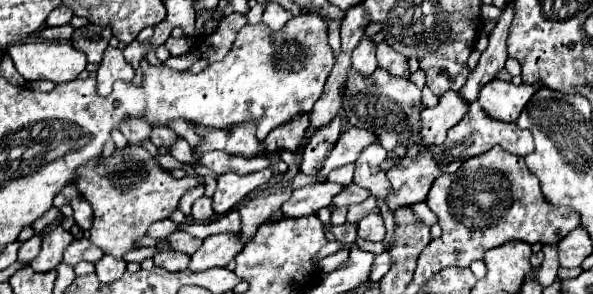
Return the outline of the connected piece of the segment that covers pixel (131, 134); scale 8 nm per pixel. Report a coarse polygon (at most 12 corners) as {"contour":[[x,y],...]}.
{"contour":[[128,119],[118,127],[130,145],[150,137],[144,119]]}

